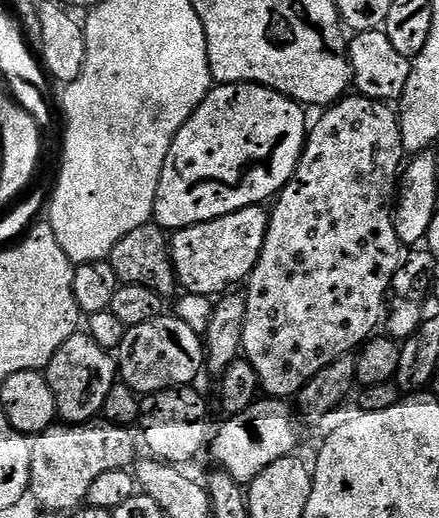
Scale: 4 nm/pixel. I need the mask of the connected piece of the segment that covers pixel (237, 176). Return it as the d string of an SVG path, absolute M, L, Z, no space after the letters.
M222 83L214 86L209 96L195 109L195 113L191 113L191 117L185 122L183 129L179 129L179 133L173 138L173 144L167 153L167 161L163 165L163 173L159 177L159 189L155 193L153 219L157 226L166 232L174 233L183 230L187 226L199 225L201 222L213 221L216 218L235 213L237 210L253 204L268 204L270 200L280 195L281 190L291 181L291 177L299 165L301 154L305 148L307 138L305 114L307 114L307 111L302 104L297 103L287 95L281 95L277 91L272 91L270 87L260 87L257 83Z

